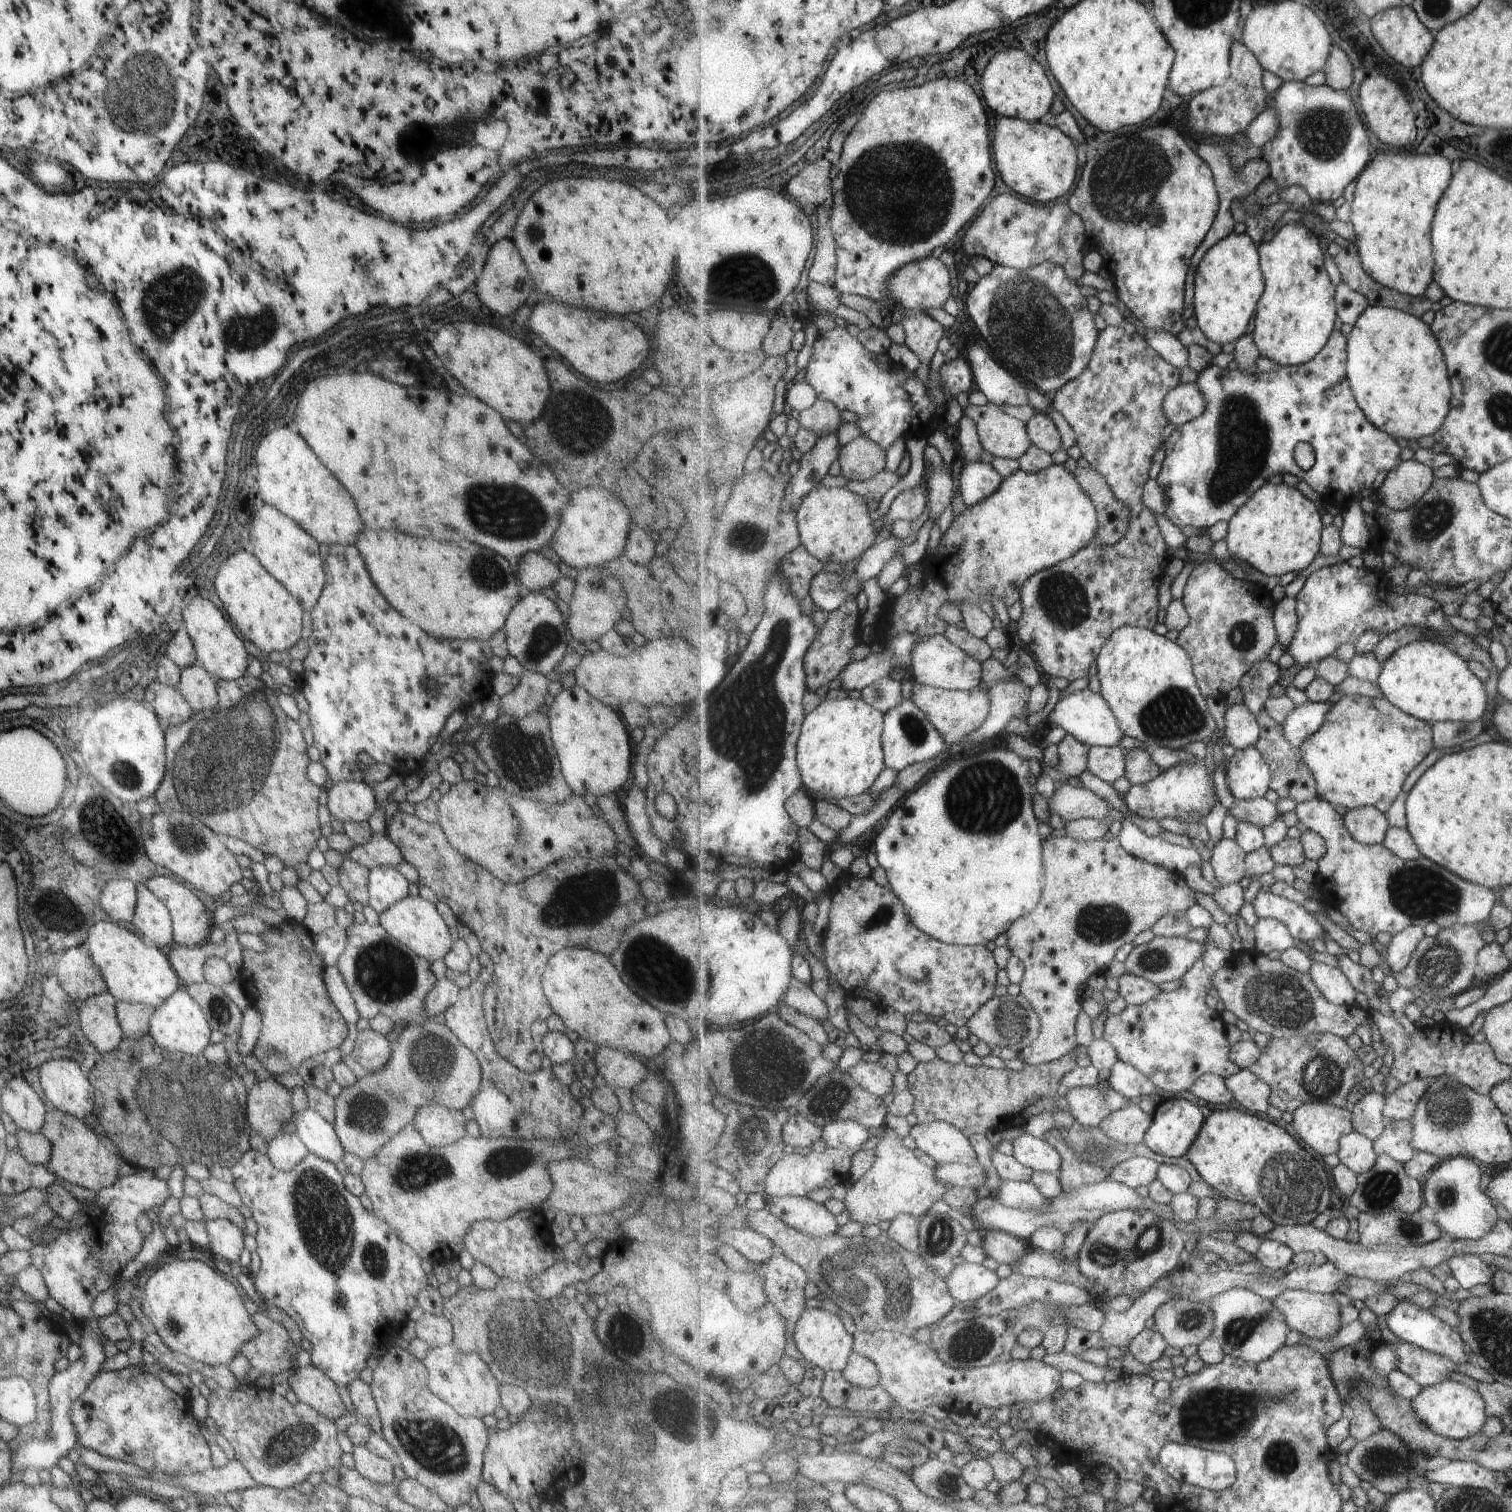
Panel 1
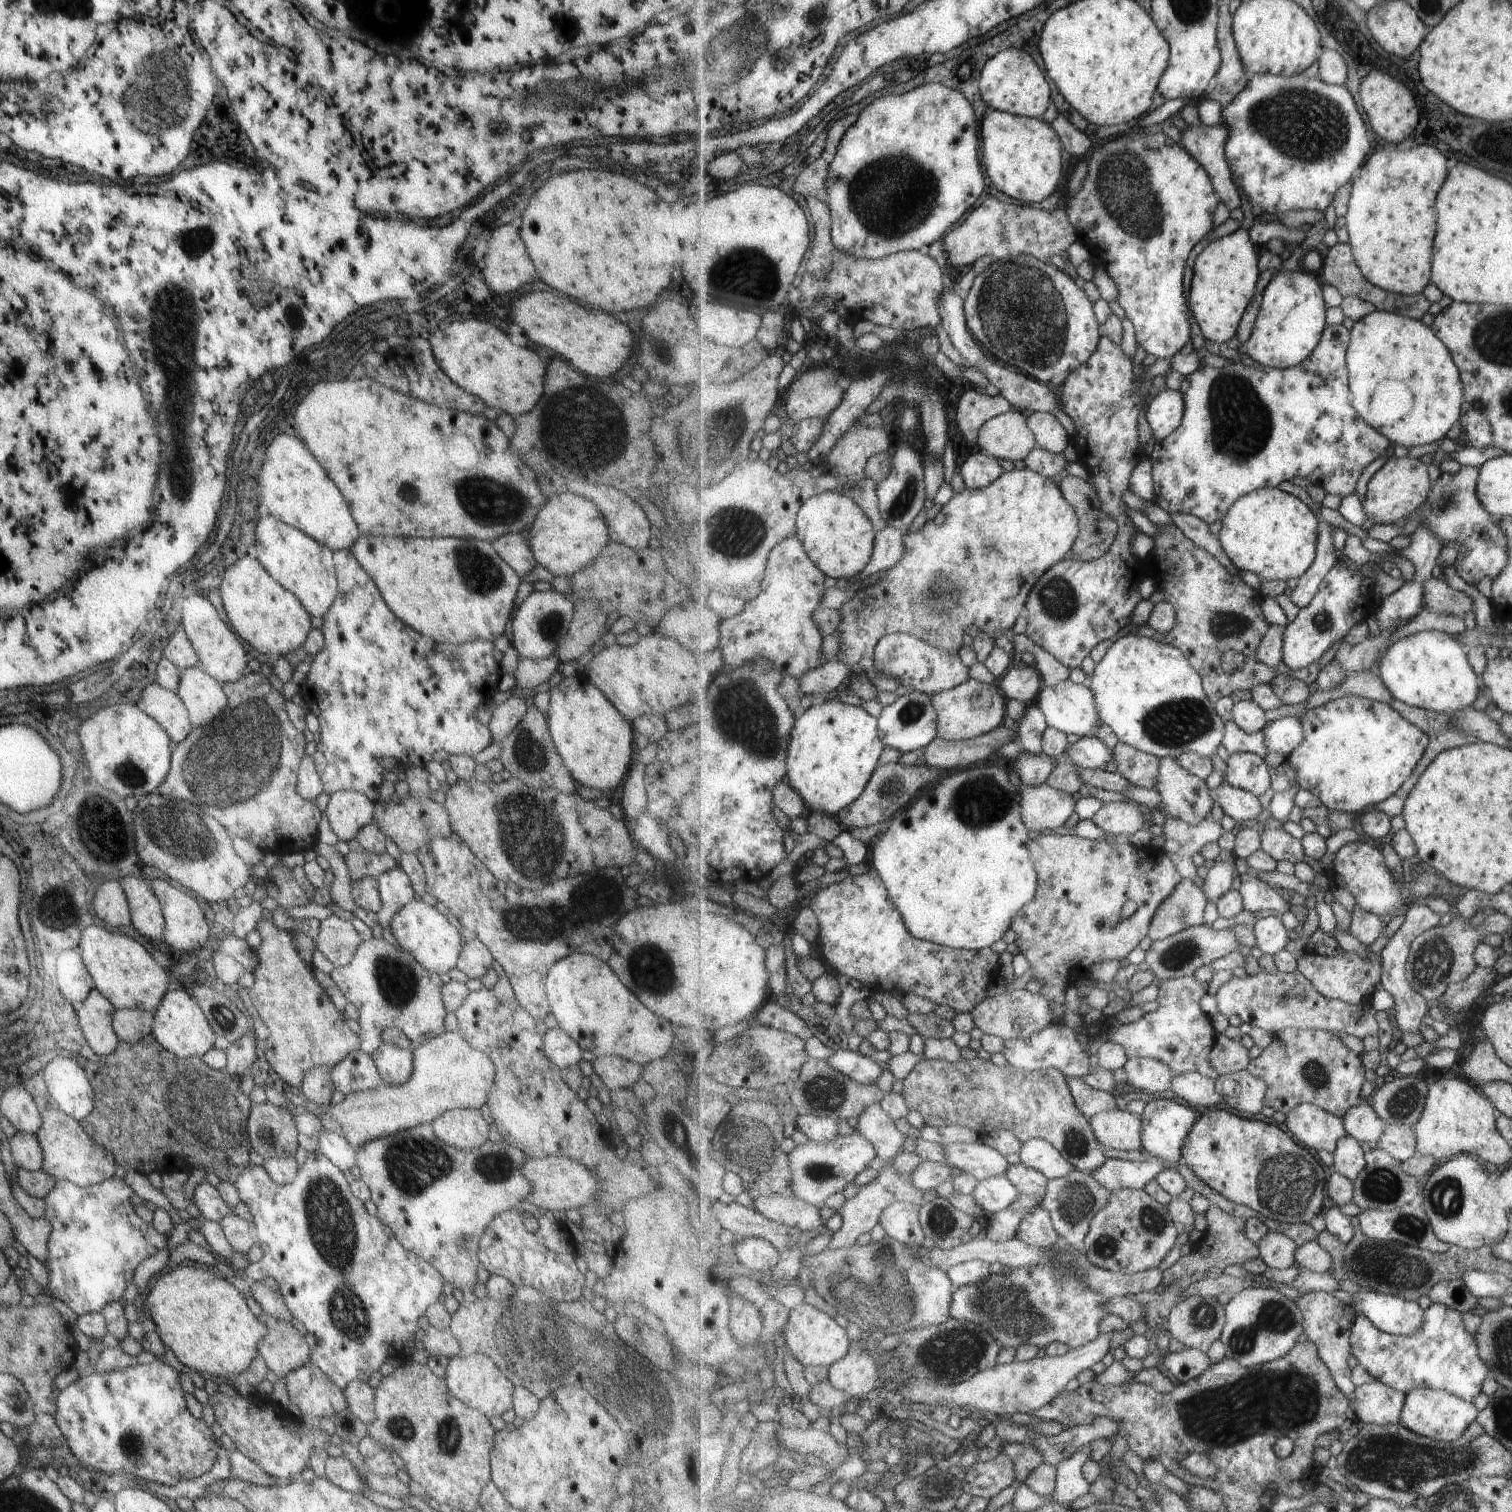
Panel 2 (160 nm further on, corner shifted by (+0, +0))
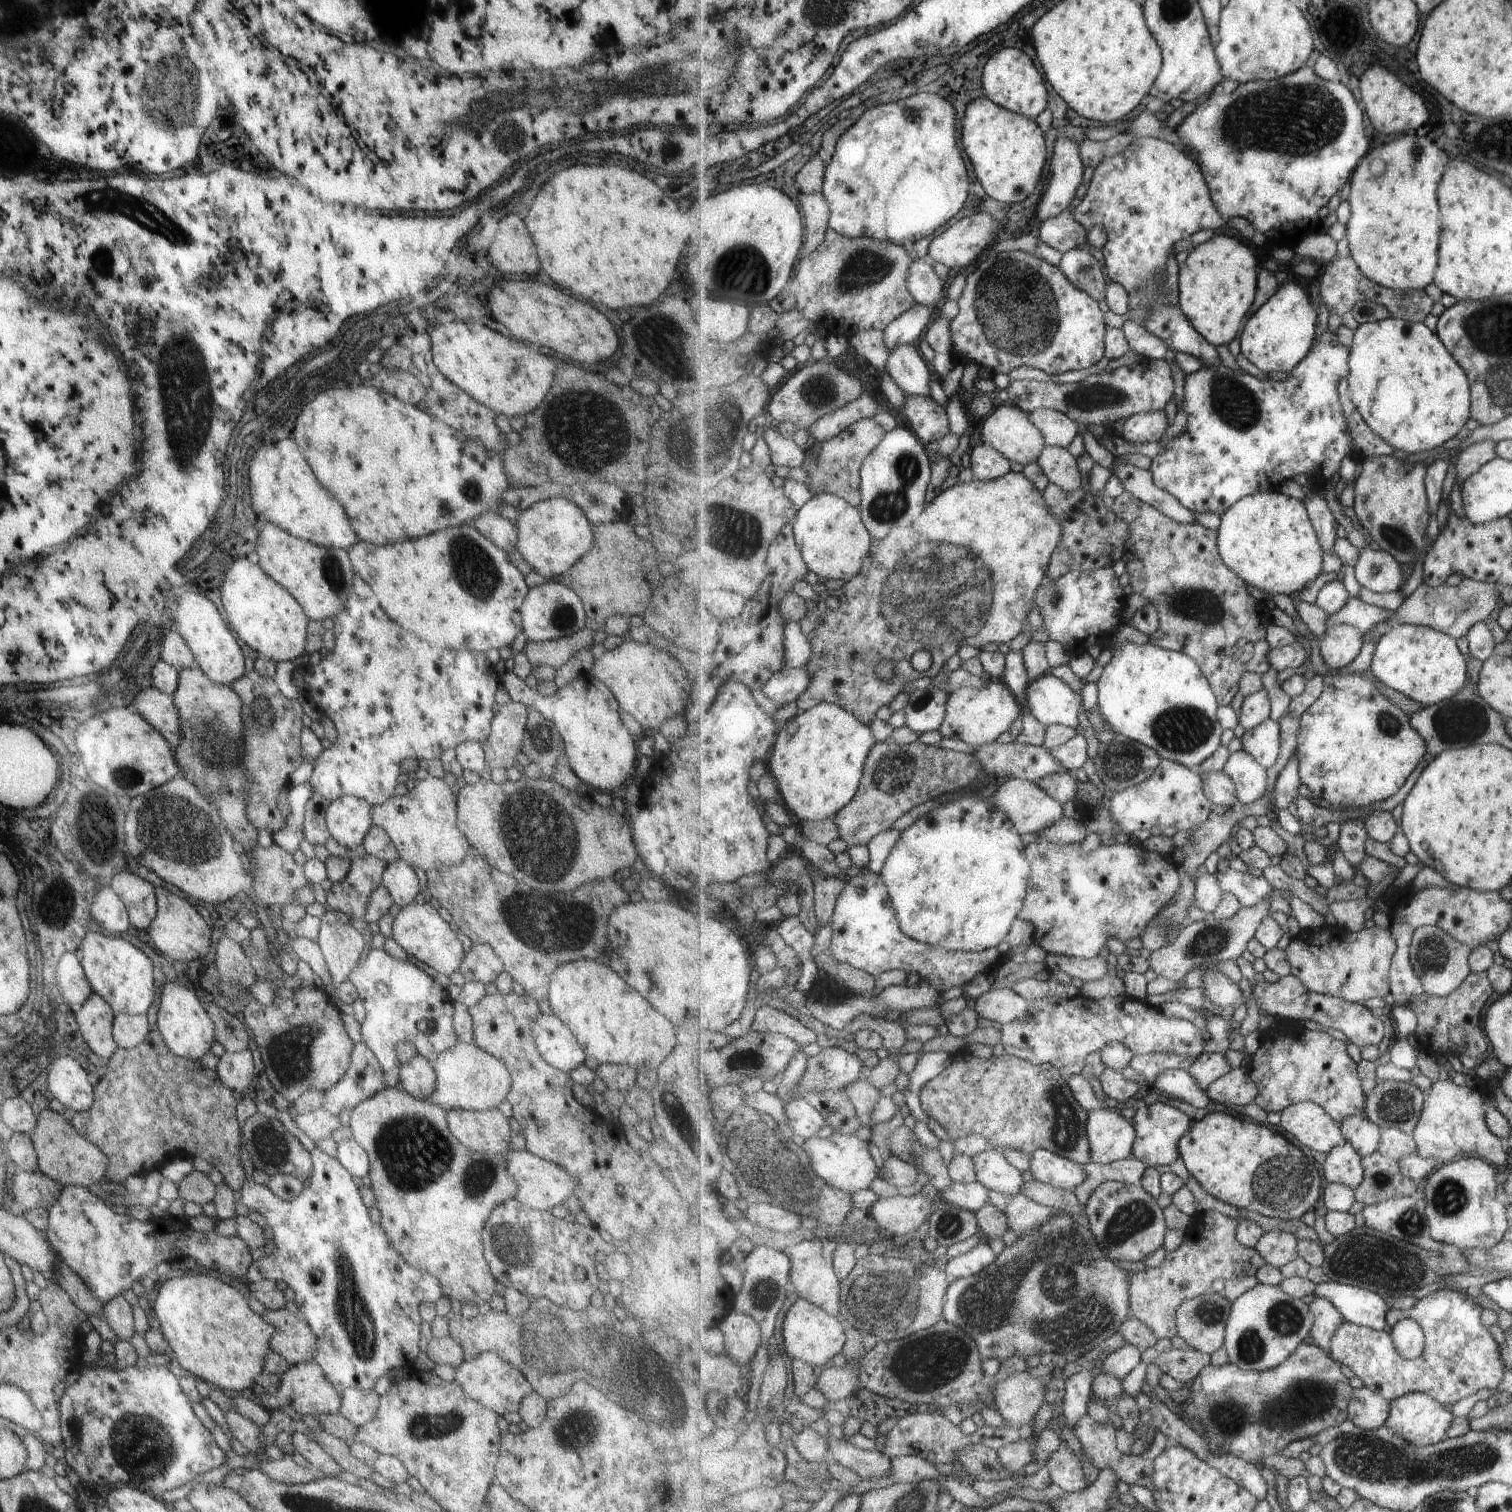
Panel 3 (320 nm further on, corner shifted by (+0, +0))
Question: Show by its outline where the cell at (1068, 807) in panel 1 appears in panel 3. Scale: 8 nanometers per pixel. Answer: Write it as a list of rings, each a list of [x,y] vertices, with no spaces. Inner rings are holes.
[[[1005,780],[989,800],[1008,814],[1021,834],[1038,833],[1065,816],[1063,803],[1031,781]]]

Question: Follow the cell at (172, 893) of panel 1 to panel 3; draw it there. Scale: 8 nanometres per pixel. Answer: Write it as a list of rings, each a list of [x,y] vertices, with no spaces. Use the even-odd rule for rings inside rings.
[[[155,887],[156,913],[146,928],[151,944],[171,961],[189,962],[207,954],[209,950],[209,925],[201,919],[197,907],[191,905],[185,898],[180,898],[165,888]]]

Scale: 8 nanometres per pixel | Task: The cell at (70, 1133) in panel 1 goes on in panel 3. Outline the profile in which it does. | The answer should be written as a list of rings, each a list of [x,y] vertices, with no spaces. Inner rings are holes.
[[[44,1109],[36,1116],[36,1125],[29,1135],[38,1171],[47,1178],[57,1181],[61,1186],[87,1187],[104,1176],[108,1164],[107,1157],[97,1146],[77,1134],[67,1117],[62,1117],[51,1109]]]

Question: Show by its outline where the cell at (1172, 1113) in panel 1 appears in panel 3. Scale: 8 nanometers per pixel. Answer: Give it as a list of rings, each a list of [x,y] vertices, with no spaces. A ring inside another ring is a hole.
[[[1149,1104],[1140,1108],[1132,1116],[1136,1126],[1136,1142],[1132,1154],[1151,1166],[1169,1166],[1180,1160],[1180,1140],[1191,1130],[1191,1118],[1169,1104]]]

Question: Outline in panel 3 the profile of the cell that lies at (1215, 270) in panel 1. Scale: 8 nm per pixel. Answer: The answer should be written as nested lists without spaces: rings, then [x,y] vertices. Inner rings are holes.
[[[1218,232],[1208,241],[1197,245],[1188,255],[1184,265],[1180,267],[1179,302],[1180,307],[1188,316],[1189,322],[1215,346],[1228,345],[1239,338],[1258,293],[1257,256],[1234,232]]]

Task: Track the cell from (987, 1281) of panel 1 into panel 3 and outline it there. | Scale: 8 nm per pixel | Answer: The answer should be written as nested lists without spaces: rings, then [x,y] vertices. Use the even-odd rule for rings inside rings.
[[[982,1238],[978,1245],[948,1261],[944,1269],[948,1278],[956,1281],[958,1278],[971,1276],[985,1270],[997,1260],[997,1257],[995,1250]]]

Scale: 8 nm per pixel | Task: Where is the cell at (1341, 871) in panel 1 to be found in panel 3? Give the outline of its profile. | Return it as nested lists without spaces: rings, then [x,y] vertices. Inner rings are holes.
[[[1357,819],[1341,824],[1337,845],[1351,866],[1359,864],[1367,856],[1365,846],[1369,837],[1364,820]]]

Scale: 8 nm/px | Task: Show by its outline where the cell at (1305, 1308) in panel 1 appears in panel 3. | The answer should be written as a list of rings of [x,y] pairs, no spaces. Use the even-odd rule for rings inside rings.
[[[1315,1296],[1309,1305],[1316,1318],[1311,1330],[1312,1338],[1330,1354],[1331,1339],[1346,1320],[1329,1299]]]

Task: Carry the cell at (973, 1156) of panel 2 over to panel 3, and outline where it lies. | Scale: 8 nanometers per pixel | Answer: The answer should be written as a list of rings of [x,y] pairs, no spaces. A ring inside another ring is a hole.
[[[993,1149],[971,1157],[976,1164],[977,1178],[991,1191],[1008,1195],[1022,1192],[1025,1182],[1023,1174],[1013,1167],[1001,1149]]]

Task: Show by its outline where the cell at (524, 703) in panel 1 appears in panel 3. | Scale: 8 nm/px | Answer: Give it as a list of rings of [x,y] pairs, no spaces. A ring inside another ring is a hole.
[[[511,701],[499,706],[491,719],[488,737],[481,742],[485,766],[507,769],[517,763],[515,757],[522,752],[527,712],[523,702]]]

